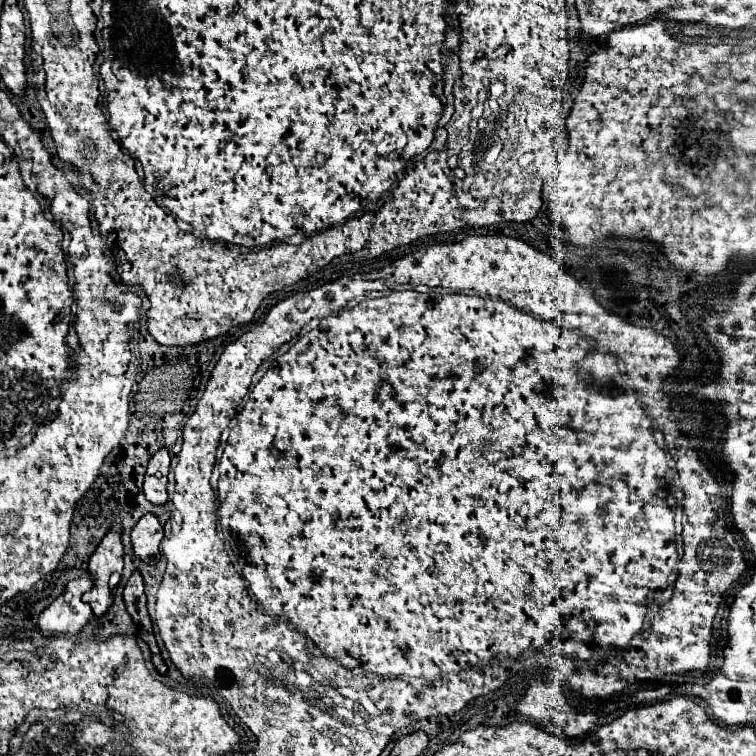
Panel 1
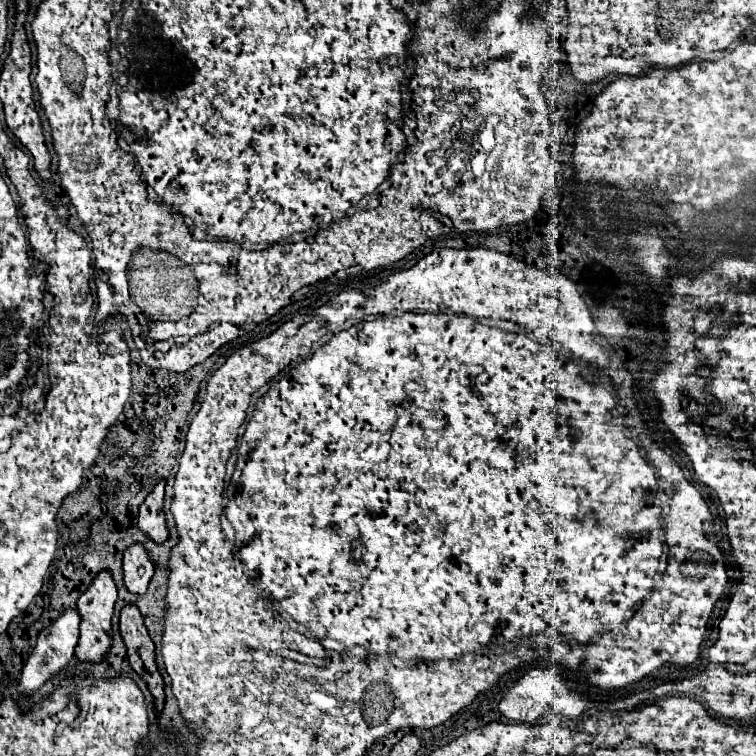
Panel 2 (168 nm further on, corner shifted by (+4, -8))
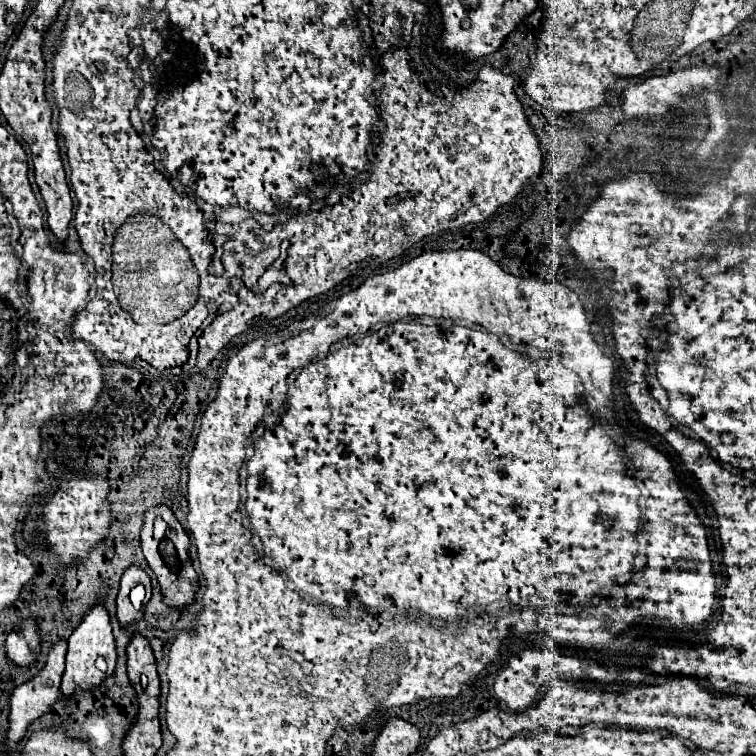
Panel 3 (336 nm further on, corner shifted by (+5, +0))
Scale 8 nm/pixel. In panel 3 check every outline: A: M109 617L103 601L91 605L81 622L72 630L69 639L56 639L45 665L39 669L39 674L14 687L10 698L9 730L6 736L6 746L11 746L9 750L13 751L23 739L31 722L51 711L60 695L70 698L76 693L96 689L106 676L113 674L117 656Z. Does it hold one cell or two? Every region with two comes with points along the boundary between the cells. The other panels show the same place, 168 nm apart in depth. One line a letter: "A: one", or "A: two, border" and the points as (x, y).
A: two, border (68, 639), (65, 664), (59, 686), (61, 694)

